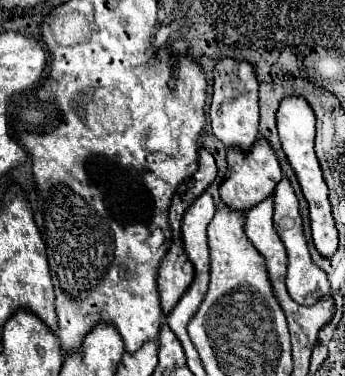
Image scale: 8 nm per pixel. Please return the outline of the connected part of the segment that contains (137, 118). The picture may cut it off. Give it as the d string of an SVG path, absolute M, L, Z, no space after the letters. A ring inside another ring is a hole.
M179 57L179 73L177 73L177 87L175 87L175 89L173 89L173 91L169 91L169 87L167 87L167 83L165 83L165 79L163 79L163 83L161 83L161 85L157 85L157 99L153 99L153 103L151 103L151 99L143 99L143 101L147 101L147 103L137 103L137 99L135 99L135 97L127 97L127 99L129 99L129 115L131 115L131 119L133 119L133 123L131 123L131 125L129 125L129 127L127 127L127 131L123 131L123 133L115 133L115 135L103 135L103 137L97 137L97 135L95 135L95 133L93 133L93 131L91 131L91 129L89 129L89 127L87 127L87 125L85 125L85 121L83 121L83 119L81 119L81 117L79 117L79 115L77 115L77 111L75 111L75 109L71 109L71 107L69 107L69 109L65 109L65 111L61 111L61 119L59 119L59 125L55 125L55 127L51 127L51 129L47 129L47 131L45 131L45 133L41 133L41 131L33 131L33 133L19 133L19 137L21 137L21 141L23 141L23 145L25 145L25 147L27 147L27 151L29 151L29 153L31 153L31 159L33 159L33 177L35 177L35 183L37 183L37 187L39 187L39 199L37 199L37 207L35 207L35 223L37 223L37 227L39 227L39 231L41 231L41 235L43 235L43 241L45 241L45 245L47 245L47 257L49 257L49 269L51 269L51 277L53 277L53 285L55 285L55 295L57 295L57 297L55 297L55 309L57 309L57 317L59 317L59 343L61 343L61 349L63 349L63 353L65 353L65 355L67 355L67 353L73 353L73 351L81 351L81 347L83 347L83 337L85 337L85 335L87 335L87 333L89 333L89 331L91 331L91 329L93 329L93 327L95 327L95 325L99 325L99 323L107 323L107 325L113 325L113 327L115 327L115 329L117 329L117 331L119 331L119 333L121 333L121 337L123 337L123 343L125 343L125 351L127 351L127 353L135 353L135 351L139 351L139 349L141 349L141 347L143 347L143 345L145 345L145 343L147 343L147 341L155 341L155 337L157 337L157 335L159 335L159 329L161 329L161 323L163 323L163 313L161 313L161 305L159 305L159 291L157 291L157 281L155 281L155 279L157 279L157 267L159 267L159 263L161 263L161 259L163 259L163 255L165 255L165 253L167 253L167 247L169 247L169 243L171 243L171 229L169 229L169 219L167 219L167 209L169 209L169 205L171 205L171 197L173 197L173 191L175 191L175 187L177 187L177 185L179 185L179 183L181 183L181 181L183 181L183 179L185 179L185 177L191 177L191 175L193 175L193 173L195 173L195 171L197 171L197 139L199 139L199 133L201 133L201 129L203 129L203 125L205 125L205 109L203 109L203 107L205 107L205 95L207 95L207 81L205 81L205 75L203 75L203 71L201 71L201 67L199 67L199 65L197 65L197 63L195 63L195 61L193 61L193 59L189 59L189 57ZM147 135L161 135L161 137L163 137L163 143L159 143L159 145L157 145L157 143L153 143L153 141L157 141L157 139L153 139L153 137L151 137L151 149L149 149L149 137L147 137ZM155 229L161 229L161 231L163 231L163 233L165 233L165 243L163 243L163 245L161 245L161 247L159 247L159 251L157 251L157 253L155 253L155 255L153 255L153 253L151 253L151 249L149 249L149 247L147 247L147 245L145 245L145 241L147 241L147 237L149 237L149 235L151 235L151 231L155 231ZM129 255L131 255L131 259L133 259L133 261L135 261L135 267L137 267L137 273L135 273L135 275L131 275L131 279L125 279L125 277L123 277L123 275L121 275L121 273L119 273L119 271L121 271L121 269L119 269L119 267L121 267L121 263L123 263L123 259L125 259L125 257L129 257Z

